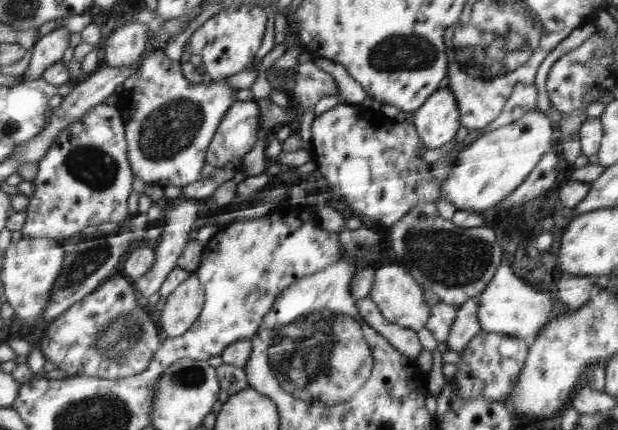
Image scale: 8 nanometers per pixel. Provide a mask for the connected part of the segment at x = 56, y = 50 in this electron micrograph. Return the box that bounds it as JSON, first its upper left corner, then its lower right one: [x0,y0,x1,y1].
[22,23,68,80]

